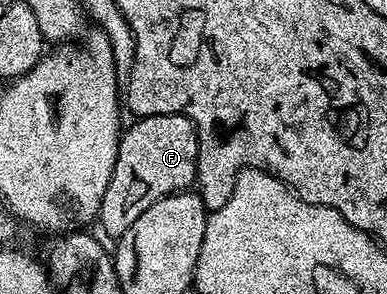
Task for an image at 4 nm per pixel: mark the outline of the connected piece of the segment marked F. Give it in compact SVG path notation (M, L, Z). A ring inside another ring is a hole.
M145 115L134 122L120 134L113 177L109 177L109 189L105 189L97 216L98 226L103 226L104 233L112 237L123 235L149 205L188 190L197 173L199 138L195 126L185 116Z

